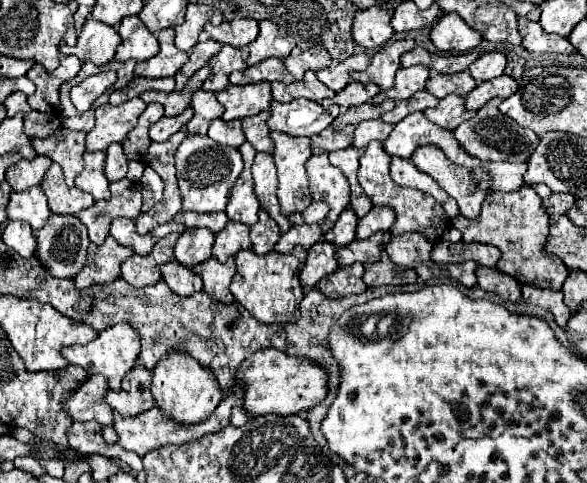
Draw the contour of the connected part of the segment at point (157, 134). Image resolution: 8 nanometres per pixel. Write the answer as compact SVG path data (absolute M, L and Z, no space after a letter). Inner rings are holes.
M187 107L177 117L161 117L157 123L153 123L149 127L151 141L167 141L173 133L177 133L179 129L183 129L191 117L193 117L193 109L191 107Z

